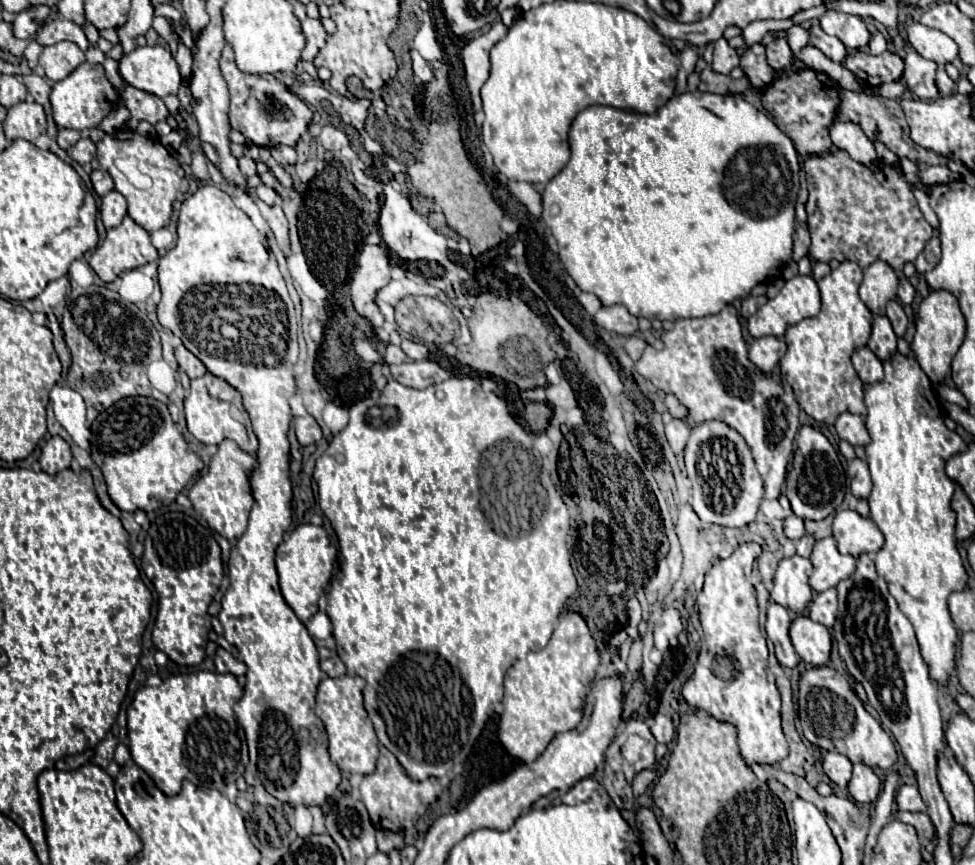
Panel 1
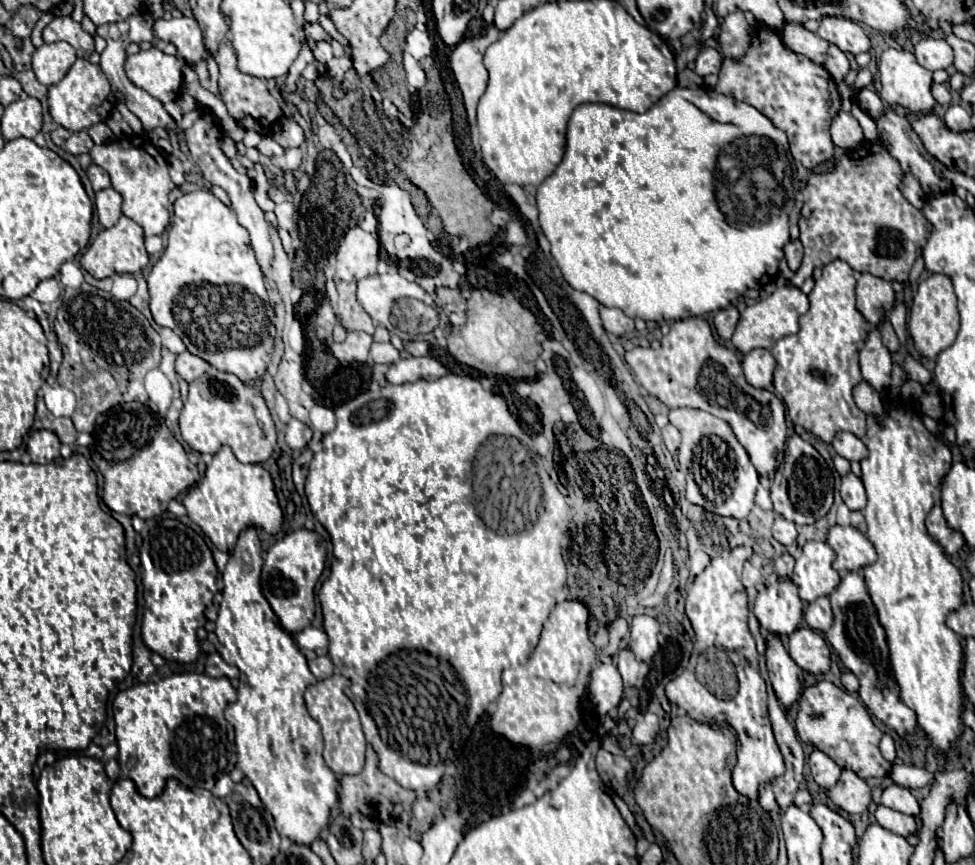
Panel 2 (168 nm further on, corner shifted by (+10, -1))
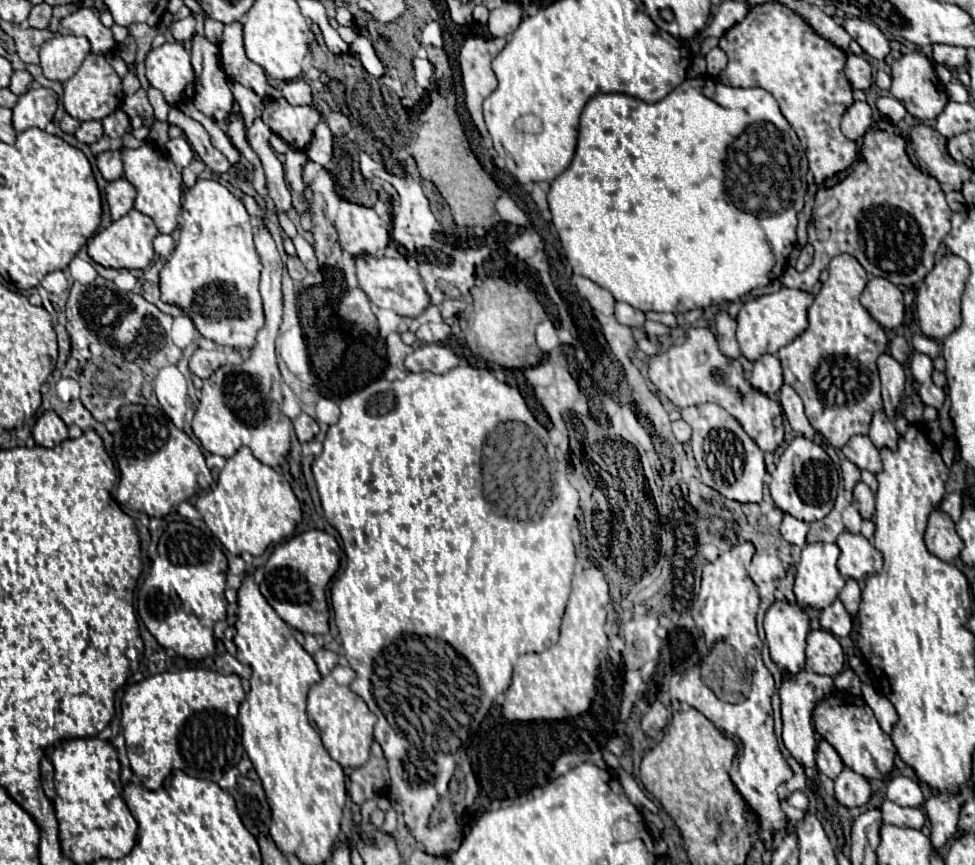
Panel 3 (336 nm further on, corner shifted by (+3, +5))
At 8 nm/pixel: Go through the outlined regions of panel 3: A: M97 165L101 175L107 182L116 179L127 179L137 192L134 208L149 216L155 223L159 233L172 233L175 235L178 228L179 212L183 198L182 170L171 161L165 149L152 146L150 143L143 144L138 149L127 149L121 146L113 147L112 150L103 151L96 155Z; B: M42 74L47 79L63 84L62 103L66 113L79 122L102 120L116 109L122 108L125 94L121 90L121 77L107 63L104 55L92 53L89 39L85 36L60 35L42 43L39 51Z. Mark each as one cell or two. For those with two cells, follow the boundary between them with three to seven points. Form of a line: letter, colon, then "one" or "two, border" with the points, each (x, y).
A: two, border (122, 148), (121, 159), (124, 177)
B: two, border (91, 51), (78, 68), (64, 84)

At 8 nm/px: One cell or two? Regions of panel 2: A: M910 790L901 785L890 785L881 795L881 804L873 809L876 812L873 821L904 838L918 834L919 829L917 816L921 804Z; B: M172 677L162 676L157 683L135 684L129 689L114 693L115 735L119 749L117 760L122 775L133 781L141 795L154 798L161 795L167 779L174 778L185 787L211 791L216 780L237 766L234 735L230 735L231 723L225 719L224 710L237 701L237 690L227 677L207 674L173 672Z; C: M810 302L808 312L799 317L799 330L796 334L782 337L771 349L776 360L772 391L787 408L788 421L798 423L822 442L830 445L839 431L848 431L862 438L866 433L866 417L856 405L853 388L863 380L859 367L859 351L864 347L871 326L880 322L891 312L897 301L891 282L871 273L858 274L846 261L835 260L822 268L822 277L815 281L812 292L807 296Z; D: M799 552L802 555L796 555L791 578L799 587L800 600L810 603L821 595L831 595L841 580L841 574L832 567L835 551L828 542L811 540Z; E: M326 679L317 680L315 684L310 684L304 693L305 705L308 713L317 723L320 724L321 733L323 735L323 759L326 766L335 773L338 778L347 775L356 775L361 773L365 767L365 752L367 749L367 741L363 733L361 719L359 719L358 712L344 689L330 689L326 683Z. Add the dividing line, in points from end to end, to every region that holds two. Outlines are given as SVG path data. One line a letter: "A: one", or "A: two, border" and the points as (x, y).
A: two, border (881, 804), (909, 814), (916, 819)
B: one
C: two, border (856, 274), (854, 286), (855, 308), (870, 326)
D: one
E: one

